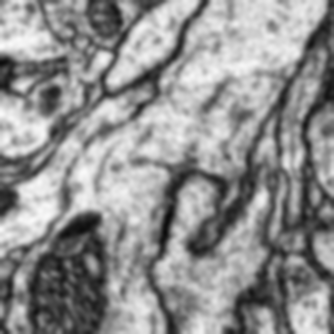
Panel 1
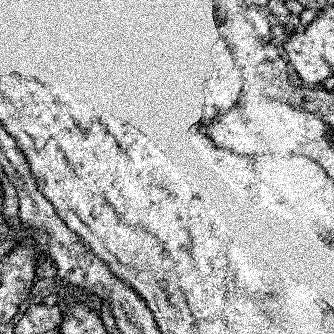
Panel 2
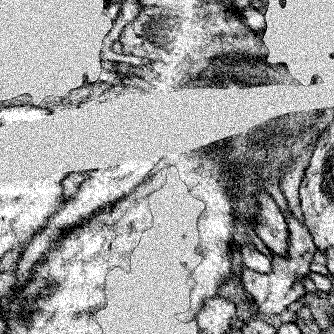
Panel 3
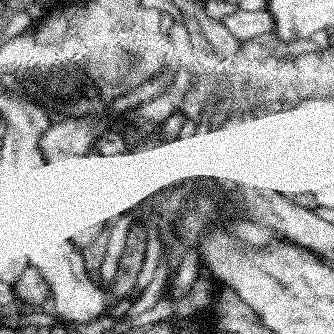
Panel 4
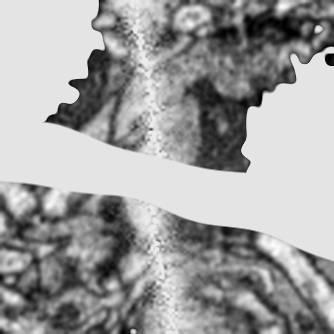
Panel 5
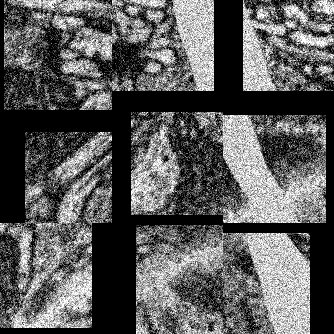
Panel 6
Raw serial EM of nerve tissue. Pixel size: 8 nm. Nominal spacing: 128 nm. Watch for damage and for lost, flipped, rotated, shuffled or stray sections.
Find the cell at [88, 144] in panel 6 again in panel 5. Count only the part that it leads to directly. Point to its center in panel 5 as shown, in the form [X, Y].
[61, 199]

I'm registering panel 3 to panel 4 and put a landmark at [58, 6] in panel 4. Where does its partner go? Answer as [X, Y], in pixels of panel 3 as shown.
[223, 9]

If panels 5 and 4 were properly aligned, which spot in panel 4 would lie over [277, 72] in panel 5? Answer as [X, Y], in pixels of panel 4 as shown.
[266, 87]

